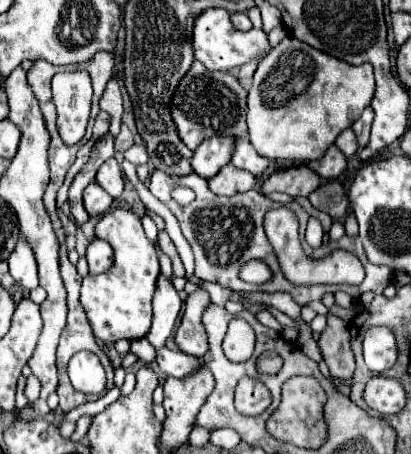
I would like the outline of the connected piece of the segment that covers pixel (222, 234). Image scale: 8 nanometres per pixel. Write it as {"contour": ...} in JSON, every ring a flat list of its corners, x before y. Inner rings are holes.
{"contour":[[153,170,151,172,151,184,149,184,149,190,155,198,159,198,179,220,179,226,183,230,183,236,187,238,193,254,195,254,195,278,199,280,207,280,207,282,219,282,221,286,227,286,235,292,253,292,253,290,259,290,259,292,289,292,293,296,293,300,301,306,313,302,313,300,321,300,323,294,327,292,337,292,337,290,343,290,347,294,351,294,359,304,365,304,369,306,371,300,381,294,389,284,391,284,391,278,393,278,393,270,389,266,375,266,367,260,365,252,363,252,363,246,359,242,359,238,349,238,349,236,343,236,339,242,331,242,327,246,321,246,317,250,309,248,307,242,305,242,305,230,303,230,303,218,305,218,305,226,307,226,307,220,309,220,309,214,299,206,299,204,287,204,287,208,291,208,297,218,299,218,299,236,301,236,301,246,305,250,305,254,309,258,323,258,323,254,331,254,331,250,351,250,353,254,357,254,357,258,363,262,365,266,365,280,359,284,359,286,329,286,329,284,319,284,319,286,291,286,291,282,287,282,287,278,283,278,283,270,279,266,279,260,265,236,265,230,263,230,263,216,265,212,271,208,271,200,267,196,263,196,261,192,257,190,249,190,245,194,235,194,231,198,227,196,215,196,209,186,207,186,207,180,197,176,197,174,189,174,189,176,169,176,169,174,163,174,159,170],[177,186,187,186,187,188,193,188,195,192,195,200,187,206,181,206,179,202,175,202,171,198,171,190,177,188],[253,258,259,258,259,260,265,260,271,270,273,270,273,280,269,284,263,284,263,286,253,286,253,284,247,284,239,278,239,272,241,272,241,266]]}

